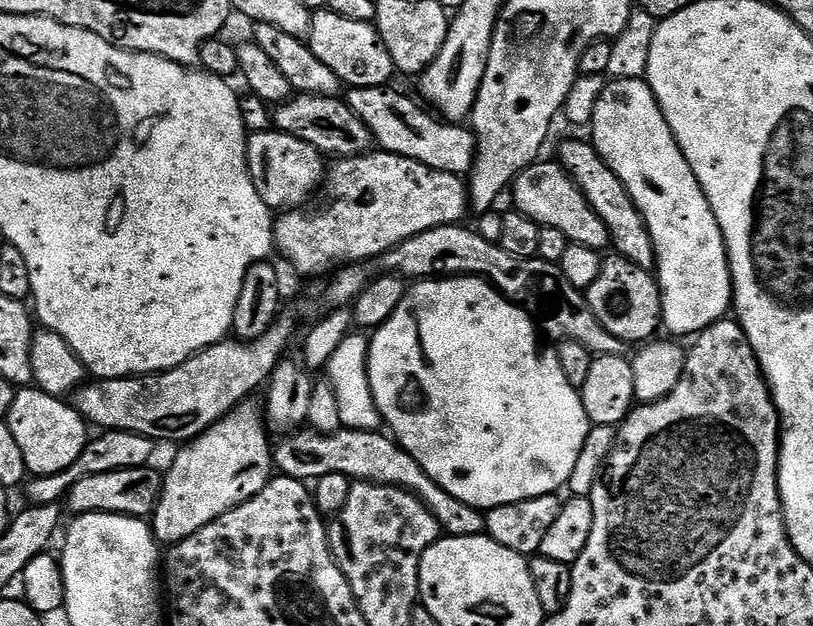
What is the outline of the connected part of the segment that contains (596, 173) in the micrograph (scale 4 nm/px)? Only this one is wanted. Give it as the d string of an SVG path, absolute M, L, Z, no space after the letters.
M587 139L584 140L562 141L558 162L572 175L576 185L584 191L586 198L594 206L596 213L606 222L608 232L612 235L611 247L616 248L615 251L625 260L649 270L655 269L656 246L644 221L644 215L636 209L632 195L628 193L626 186L618 178L618 174L614 174L614 170L610 170L608 163L600 157L595 144Z

